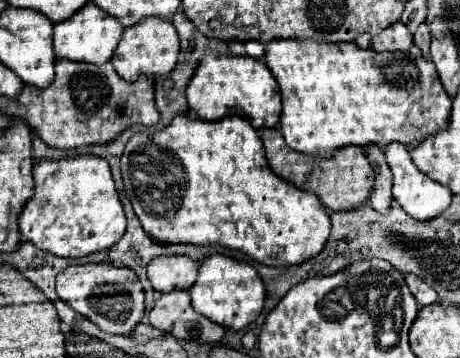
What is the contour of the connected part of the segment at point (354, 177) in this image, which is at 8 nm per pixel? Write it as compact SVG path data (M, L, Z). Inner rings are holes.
M261 128L259 136L265 146L271 170L287 182L295 184L297 188L315 192L329 210L351 210L353 206L359 206L369 198L369 190L373 186L373 168L369 166L359 146L343 146L329 158L323 158L289 150L279 128Z

